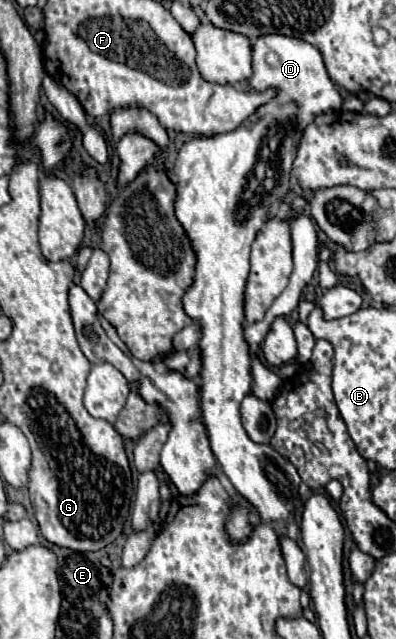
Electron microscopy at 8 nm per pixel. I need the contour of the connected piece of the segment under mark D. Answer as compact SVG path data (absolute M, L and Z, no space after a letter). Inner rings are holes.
M270 34L270 36L258 36L252 42L252 76L248 80L250 92L264 92L268 88L274 88L276 94L262 104L250 118L246 118L240 128L234 132L224 132L216 136L194 136L192 140L184 142L184 146L178 150L178 158L174 168L170 170L170 178L178 184L178 196L176 196L176 218L184 226L198 262L196 262L196 276L194 284L188 288L186 296L182 298L184 310L190 318L202 324L202 338L200 338L200 350L202 350L202 416L208 428L208 438L212 452L218 460L220 470L228 476L234 490L258 512L258 516L264 522L272 522L280 528L286 528L290 514L298 508L298 486L300 476L296 468L282 458L274 448L256 444L248 438L246 430L240 422L240 404L244 396L250 392L248 384L244 384L244 372L250 372L250 356L248 346L244 342L242 334L242 322L244 322L244 286L250 270L250 246L264 226L264 222L274 216L272 206L278 206L288 188L290 188L290 166L296 156L298 140L302 138L302 132L314 116L322 112L338 112L342 106L342 98L338 90L334 88L326 66L322 62L322 54L312 44L282 36L282 34ZM262 158L262 176L256 172Z

